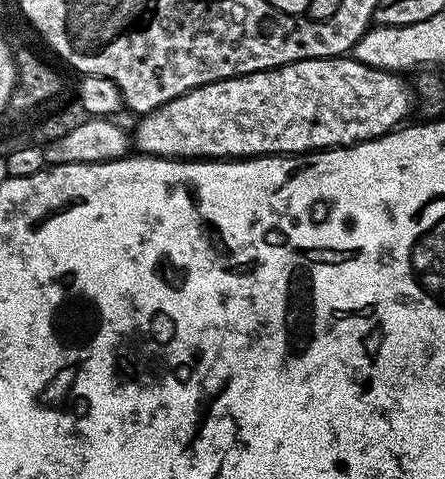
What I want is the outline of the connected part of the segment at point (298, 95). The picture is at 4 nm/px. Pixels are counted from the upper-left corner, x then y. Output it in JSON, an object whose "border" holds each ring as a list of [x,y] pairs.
{"border":[[[317,58],[316,60],[302,60],[286,64],[280,68],[270,68],[264,72],[254,72],[248,76],[234,76],[228,80],[218,80],[200,88],[191,88],[185,94],[173,98],[165,106],[157,110],[140,115],[139,125],[133,128],[133,144],[144,156],[166,156],[172,160],[193,160],[196,158],[210,158],[221,160],[224,158],[250,158],[253,156],[270,156],[272,154],[306,154],[312,150],[326,150],[328,148],[345,148],[365,140],[376,140],[378,136],[385,136],[388,132],[400,127],[408,119],[407,111],[411,108],[413,88],[410,83],[403,81],[402,75],[386,72],[380,68],[370,68],[354,58]]]}

